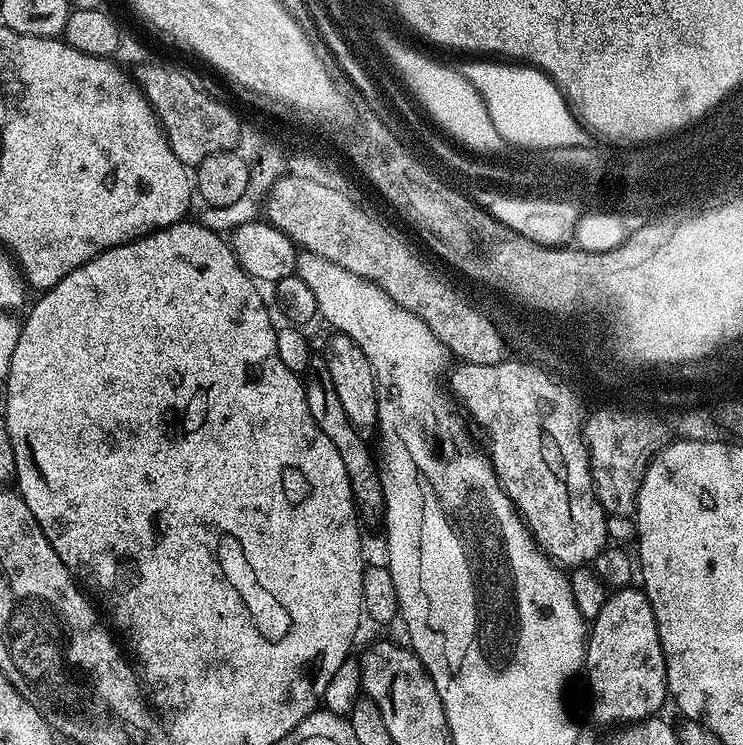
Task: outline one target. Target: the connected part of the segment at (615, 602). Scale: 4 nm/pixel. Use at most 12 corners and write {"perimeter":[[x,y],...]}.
{"perimeter":[[618,588],[590,624],[583,671],[604,724],[669,699],[654,610]]}

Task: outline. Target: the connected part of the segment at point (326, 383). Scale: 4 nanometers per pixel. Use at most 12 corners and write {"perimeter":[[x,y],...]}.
{"perimeter":[[311,365],[306,406],[334,442],[361,521],[379,525],[384,491],[377,457],[330,382]]}

